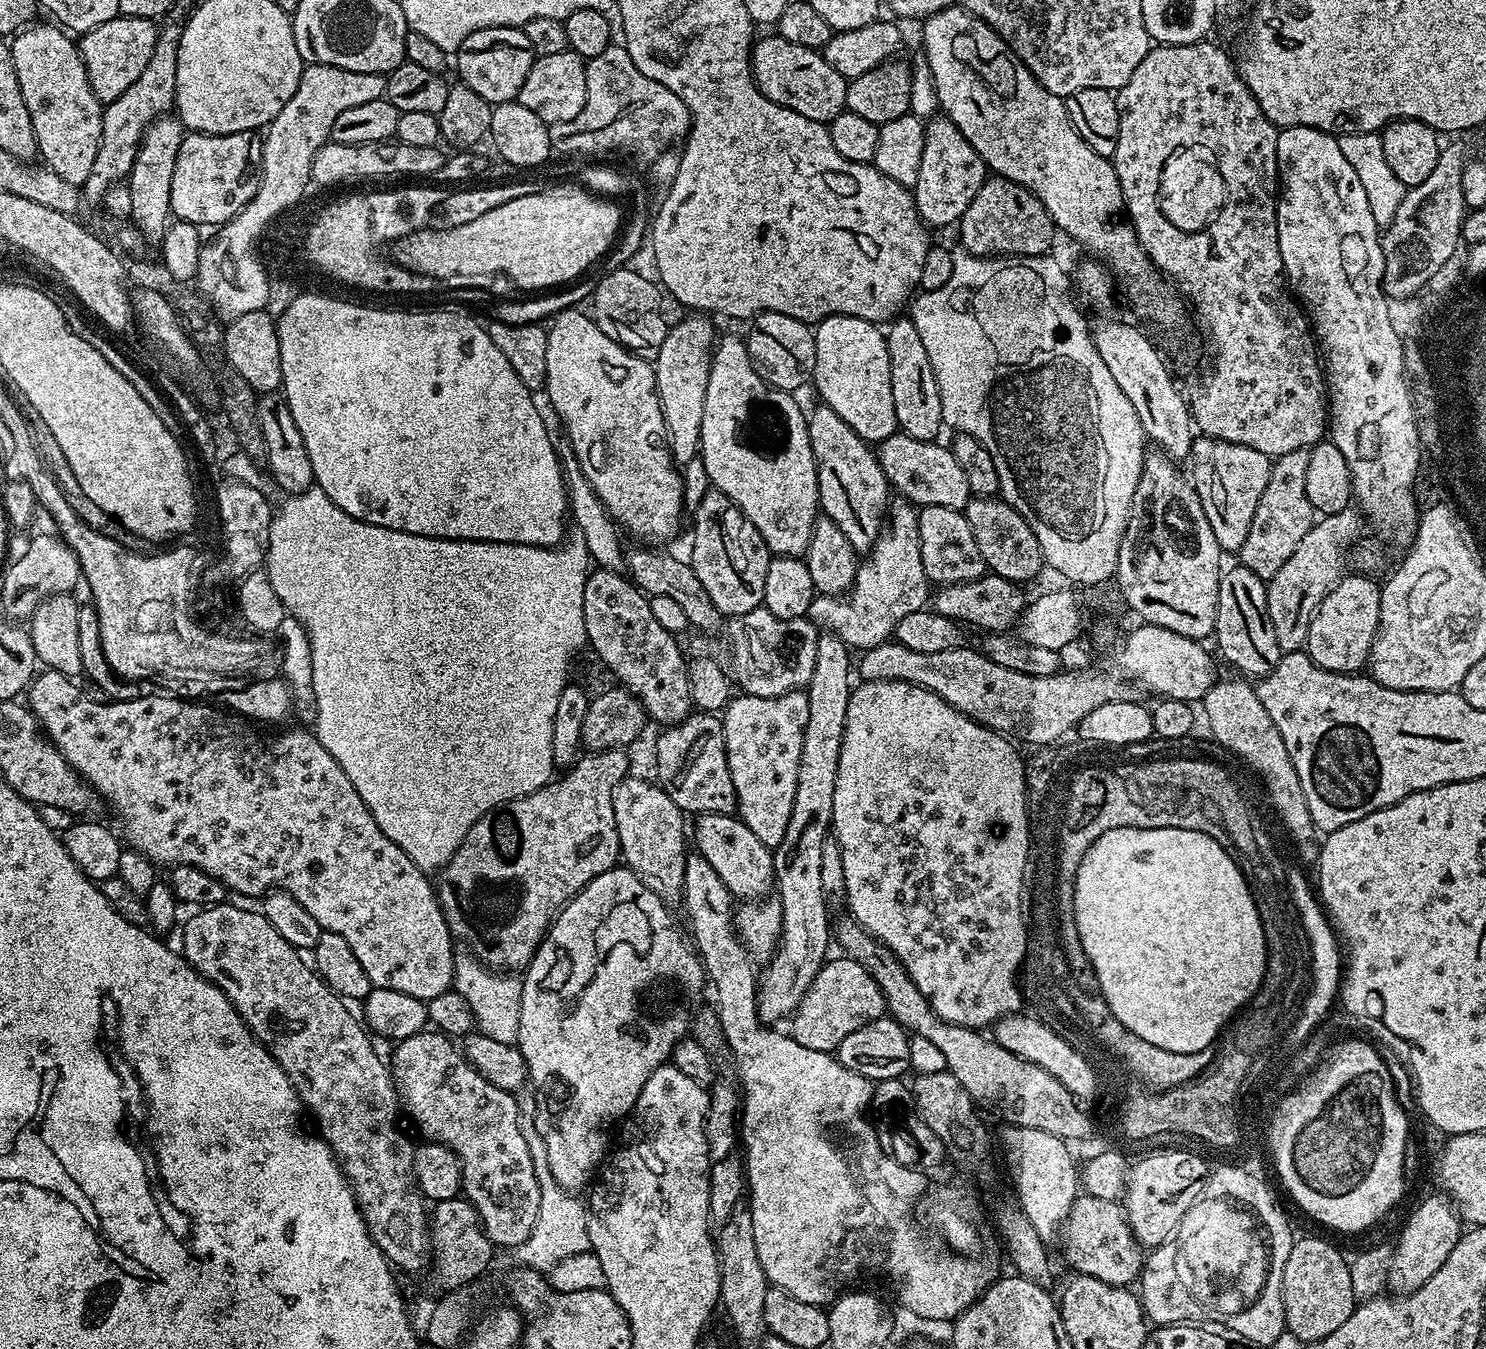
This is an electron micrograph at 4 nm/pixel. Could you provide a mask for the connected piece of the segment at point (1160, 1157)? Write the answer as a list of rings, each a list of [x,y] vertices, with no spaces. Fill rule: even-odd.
[[[1166,1150],[1158,1151],[1150,1160],[1140,1160],[1137,1164],[1131,1165],[1128,1170],[1128,1180],[1124,1183],[1124,1195],[1122,1203],[1124,1213],[1128,1215],[1128,1226],[1132,1229],[1132,1238],[1137,1244],[1148,1250],[1155,1250],[1165,1243],[1173,1235],[1176,1228],[1182,1222],[1182,1218],[1188,1215],[1192,1209],[1188,1202],[1196,1195],[1196,1189],[1201,1188],[1200,1177],[1203,1175],[1204,1167],[1199,1160],[1193,1156],[1176,1155]]]

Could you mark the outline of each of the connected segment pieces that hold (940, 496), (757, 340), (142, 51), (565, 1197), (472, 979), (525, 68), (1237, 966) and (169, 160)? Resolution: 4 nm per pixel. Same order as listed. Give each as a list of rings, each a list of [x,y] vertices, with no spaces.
[[[897,430],[890,438],[879,441],[878,455],[880,465],[886,474],[889,485],[896,488],[903,499],[916,506],[946,506],[963,510],[973,499],[970,482],[966,482],[966,473],[958,466],[951,447],[940,445],[936,440],[910,438]]]
[[[763,312],[762,315],[755,317],[747,325],[748,336],[746,343],[750,362],[754,366],[757,374],[763,378],[772,388],[780,388],[784,392],[795,393],[796,388],[800,388],[805,383],[811,381],[814,374],[814,354],[816,353],[816,334],[809,325],[803,324],[798,318],[790,318],[790,314],[778,314],[777,312]]]
[[[119,15],[79,37],[80,57],[86,66],[90,86],[101,105],[114,102],[130,85],[138,82],[142,70],[146,70],[146,62],[150,62],[150,54],[154,54],[157,31],[156,20]]]
[[[537,1128],[532,1130],[532,1136],[522,1136],[522,1138],[529,1147],[535,1178],[539,1184],[539,1208],[538,1219],[534,1222],[530,1237],[525,1243],[520,1243],[513,1249],[512,1256],[516,1260],[515,1263],[521,1267],[532,1268],[539,1272],[550,1272],[562,1258],[591,1251],[587,1207],[577,1195],[565,1191],[554,1180],[547,1157],[546,1142],[543,1141],[542,1134],[538,1133]]]
[[[457,955],[452,961],[452,988],[469,1003],[475,1020],[475,1031],[494,1038],[497,1042],[516,1044],[518,1018],[522,1015],[523,979],[516,974],[505,974],[481,964],[475,955]]]
[[[523,27],[519,28],[487,28],[474,30],[462,42],[462,46],[454,53],[454,68],[459,83],[464,84],[478,98],[490,105],[504,104],[507,100],[516,100],[522,90],[522,82],[526,82],[526,74],[530,74],[532,61],[537,57],[530,46],[530,38],[526,38]]]
[[[1119,828],[1106,830],[1094,843],[1089,846],[1078,866],[1076,874],[1076,889],[1072,895],[1072,913],[1078,928],[1078,938],[1082,942],[1084,952],[1090,954],[1090,959],[1096,960],[1105,991],[1110,994],[1113,1007],[1117,1008],[1119,1016],[1126,1018],[1130,1026],[1136,1028],[1148,1040],[1162,1042],[1170,1048],[1181,1050],[1202,1050],[1216,1044],[1222,1029],[1251,1001],[1264,973],[1268,970],[1268,951],[1266,938],[1262,930],[1262,922],[1258,918],[1256,900],[1252,889],[1240,867],[1226,854],[1226,850],[1214,838],[1194,830],[1181,828]]]
[[[172,114],[158,117],[144,131],[140,149],[134,158],[134,166],[130,170],[126,183],[130,190],[132,207],[130,220],[145,241],[159,242],[164,239],[164,230],[168,227],[172,216],[170,185],[174,183],[174,162],[178,162],[178,150],[182,146],[185,135],[185,125]]]

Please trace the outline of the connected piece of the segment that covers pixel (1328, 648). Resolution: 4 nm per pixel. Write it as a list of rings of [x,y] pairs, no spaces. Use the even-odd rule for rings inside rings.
[[[1341,575],[1330,594],[1322,598],[1310,622],[1306,651],[1313,662],[1331,672],[1349,674],[1359,673],[1367,665],[1378,626],[1380,590],[1381,585],[1370,577]]]

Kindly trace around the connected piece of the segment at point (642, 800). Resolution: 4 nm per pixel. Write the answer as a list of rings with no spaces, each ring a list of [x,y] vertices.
[[[629,774],[614,790],[614,822],[618,826],[618,842],[623,863],[639,876],[643,884],[665,902],[679,901],[684,891],[684,820],[685,813],[670,798],[667,790],[651,779]]]

